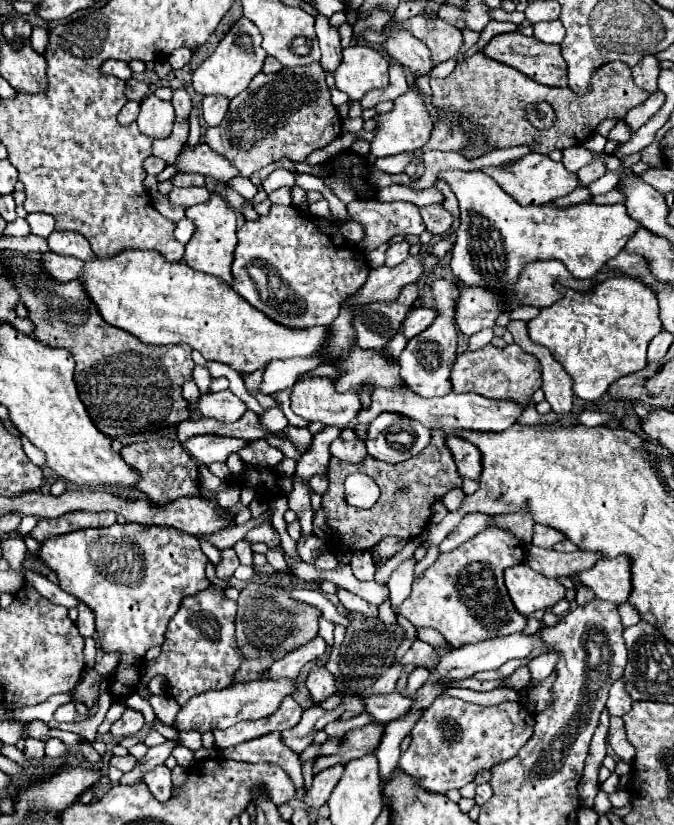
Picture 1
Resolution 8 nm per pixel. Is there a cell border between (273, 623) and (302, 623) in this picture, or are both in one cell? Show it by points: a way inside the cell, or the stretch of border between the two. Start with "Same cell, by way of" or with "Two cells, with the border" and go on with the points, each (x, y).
Same cell, by way of (288, 618)

